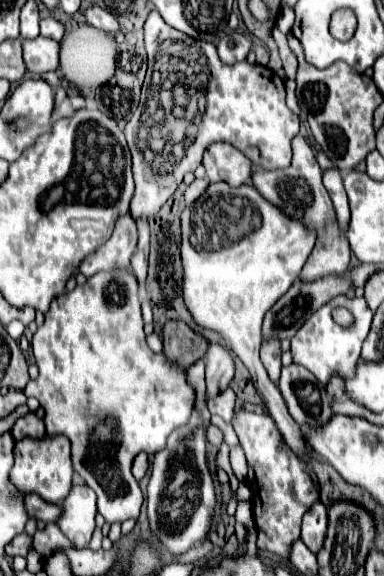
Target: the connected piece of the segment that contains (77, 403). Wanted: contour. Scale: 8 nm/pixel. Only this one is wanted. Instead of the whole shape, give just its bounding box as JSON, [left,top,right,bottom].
[24,268,196,524]

